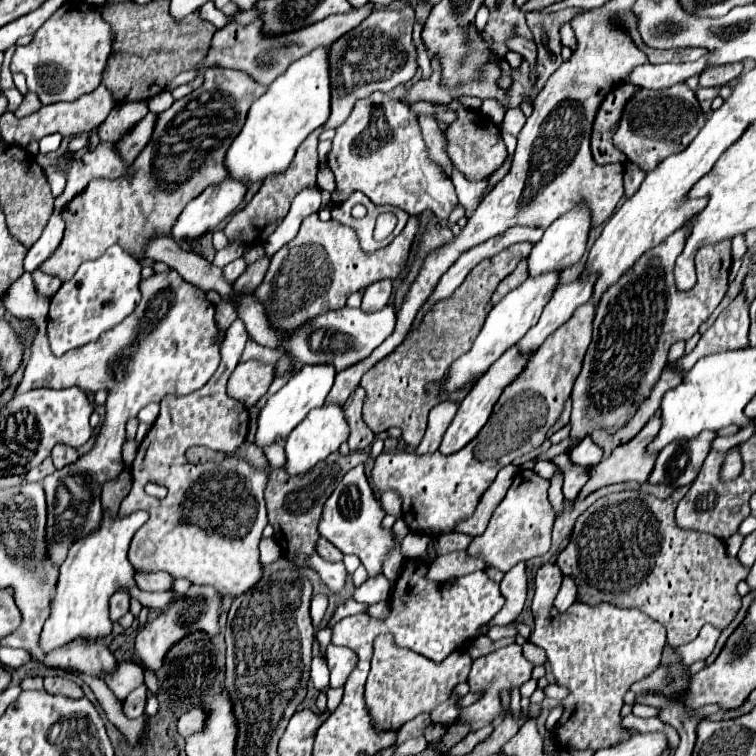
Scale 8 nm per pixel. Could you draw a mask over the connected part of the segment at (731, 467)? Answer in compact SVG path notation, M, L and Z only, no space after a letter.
M730 450L730 454L726 456L726 464L722 466L722 478L734 478L738 476L738 472L742 470L742 460L738 456L736 450Z

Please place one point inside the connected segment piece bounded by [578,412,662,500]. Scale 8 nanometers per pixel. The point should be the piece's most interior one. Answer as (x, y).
(632, 461)

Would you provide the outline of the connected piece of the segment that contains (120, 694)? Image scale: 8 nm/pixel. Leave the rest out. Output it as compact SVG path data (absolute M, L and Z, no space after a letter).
M118 662L116 672L104 674L102 680L108 684L118 700L126 700L132 690L144 684L144 670L134 662Z

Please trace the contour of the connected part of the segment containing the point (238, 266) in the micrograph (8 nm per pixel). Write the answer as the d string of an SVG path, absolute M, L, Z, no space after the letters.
M238 258L238 260L230 262L230 264L224 268L224 276L226 276L230 282L234 282L244 270L246 270L246 260L244 260L244 258Z

